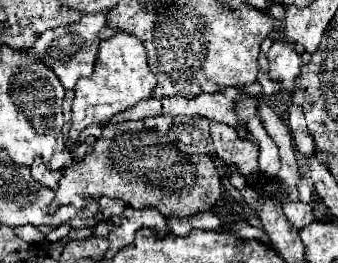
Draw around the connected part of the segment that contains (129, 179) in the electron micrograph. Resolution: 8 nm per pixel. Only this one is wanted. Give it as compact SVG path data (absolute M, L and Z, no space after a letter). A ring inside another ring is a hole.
M122 122L104 128L98 146L94 146L80 162L64 166L64 176L54 194L56 196L48 206L50 214L62 204L82 208L88 196L110 196L120 198L134 208L158 208L166 218L190 218L214 210L216 200L222 194L222 184L212 162L212 152L184 156L174 148L174 132L162 134L154 128L146 128L142 122Z

